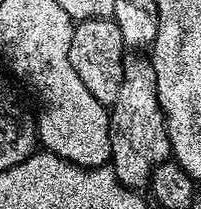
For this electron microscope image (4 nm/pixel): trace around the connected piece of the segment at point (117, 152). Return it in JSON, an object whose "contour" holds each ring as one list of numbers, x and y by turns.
{"contour":[[132,54,124,61,124,81,118,98,108,113,110,126,110,167,122,186,133,190,144,190,152,171,162,161,169,159,171,148,168,131,164,125,164,112,160,109,156,93,156,75,151,59,144,54]]}

